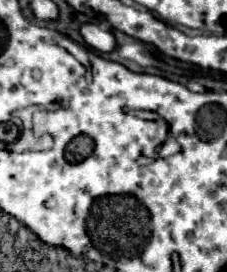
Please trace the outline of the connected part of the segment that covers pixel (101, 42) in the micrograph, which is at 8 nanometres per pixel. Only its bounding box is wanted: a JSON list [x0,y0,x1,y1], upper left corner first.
[81,23,117,53]

